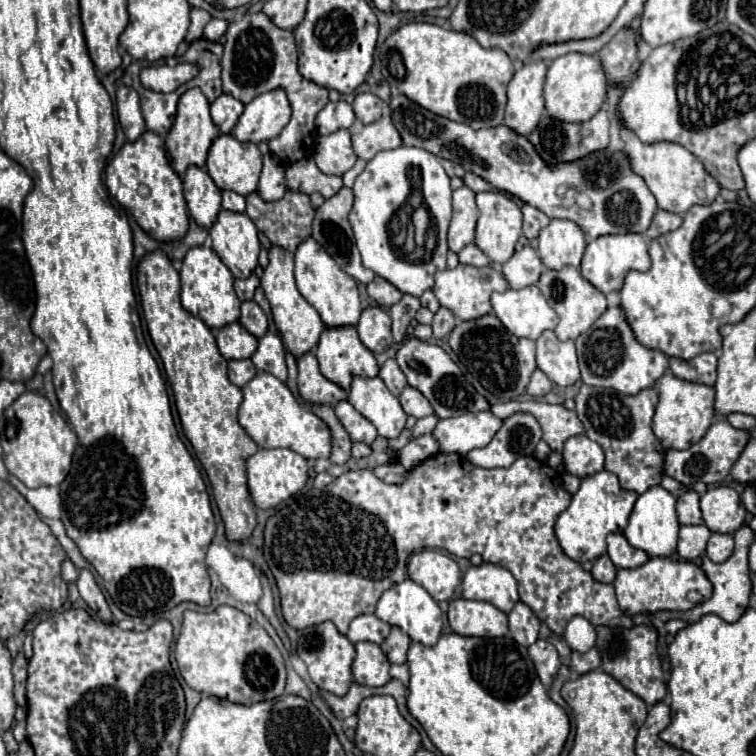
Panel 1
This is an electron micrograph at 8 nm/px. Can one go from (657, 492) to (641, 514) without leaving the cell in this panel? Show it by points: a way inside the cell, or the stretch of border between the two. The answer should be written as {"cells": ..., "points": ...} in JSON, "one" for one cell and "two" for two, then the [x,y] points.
{"cells":"one","points":[[649,504]]}

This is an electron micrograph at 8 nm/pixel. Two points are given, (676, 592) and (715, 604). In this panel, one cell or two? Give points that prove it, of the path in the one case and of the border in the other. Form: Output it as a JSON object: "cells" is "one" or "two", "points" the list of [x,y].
{"cells":"two","points":[[699,563],[713,587],[712,596],[703,603]]}

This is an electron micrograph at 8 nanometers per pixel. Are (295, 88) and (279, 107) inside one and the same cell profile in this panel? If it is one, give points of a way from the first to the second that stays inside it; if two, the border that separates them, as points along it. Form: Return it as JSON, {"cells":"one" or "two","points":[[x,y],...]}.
{"cells":"two","points":[[253,101],[262,93],[268,93],[268,91],[283,89],[286,92],[292,114],[290,122],[282,129],[282,133],[278,135]]}

